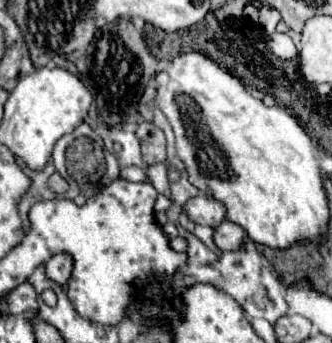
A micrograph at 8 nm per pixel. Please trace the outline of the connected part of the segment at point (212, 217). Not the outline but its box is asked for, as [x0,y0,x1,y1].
[185,194,227,228]

